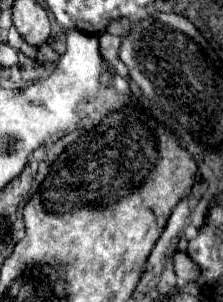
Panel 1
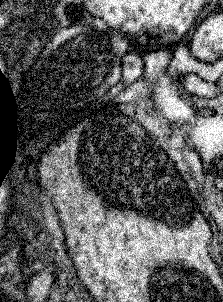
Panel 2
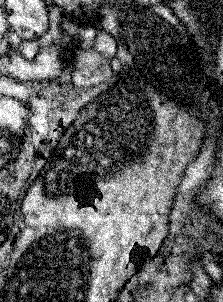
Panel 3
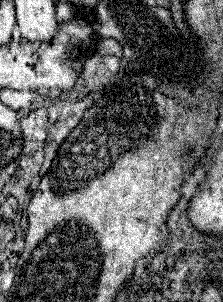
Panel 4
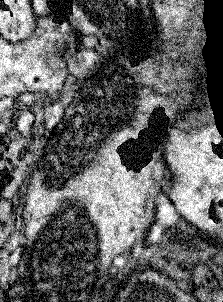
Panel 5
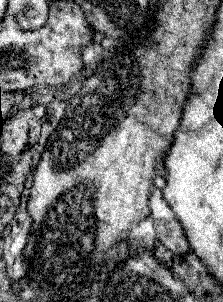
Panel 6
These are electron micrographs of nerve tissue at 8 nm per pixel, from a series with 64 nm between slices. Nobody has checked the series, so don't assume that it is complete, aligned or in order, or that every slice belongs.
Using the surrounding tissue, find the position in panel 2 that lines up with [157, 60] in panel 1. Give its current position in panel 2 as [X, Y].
[81, 77]

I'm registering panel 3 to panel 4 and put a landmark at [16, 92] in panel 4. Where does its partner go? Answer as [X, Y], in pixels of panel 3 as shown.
[9, 87]

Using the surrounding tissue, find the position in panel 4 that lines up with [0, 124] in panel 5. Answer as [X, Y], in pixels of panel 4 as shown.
[14, 120]

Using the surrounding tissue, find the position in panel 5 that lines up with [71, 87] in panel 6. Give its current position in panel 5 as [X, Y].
[62, 92]

